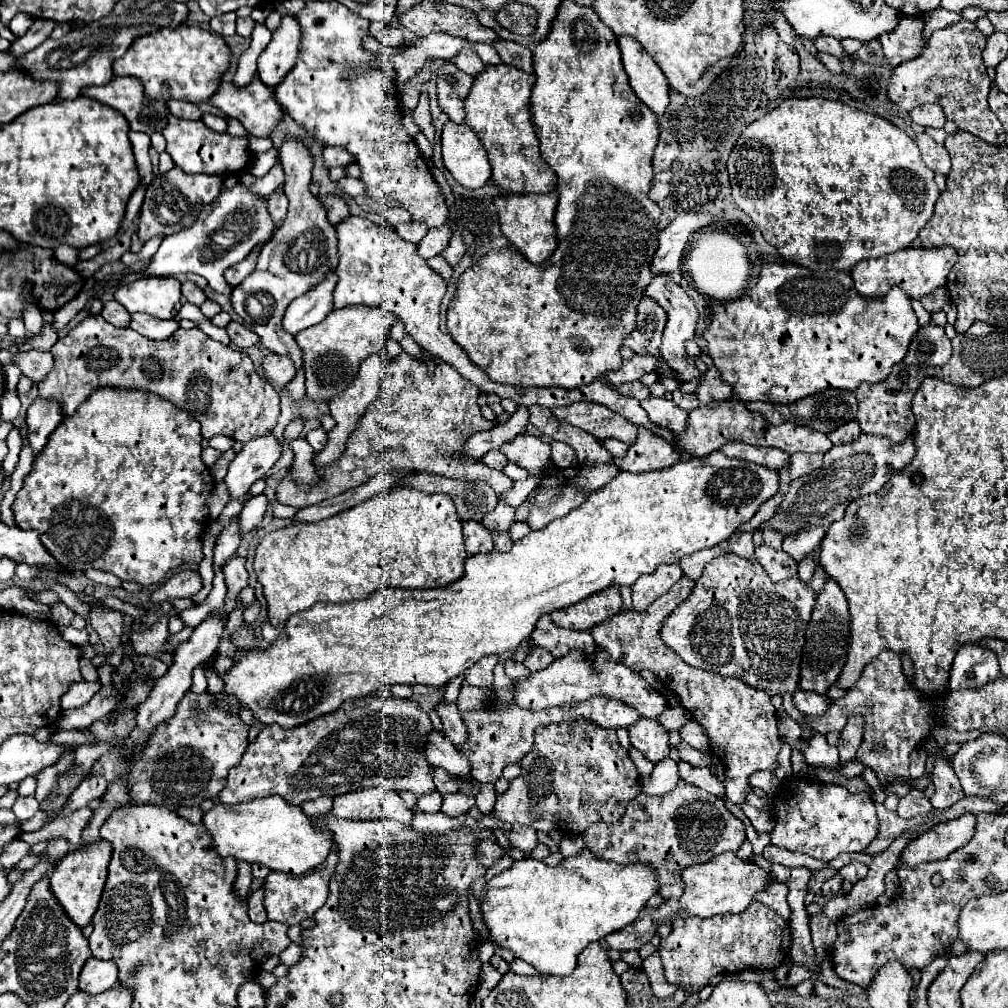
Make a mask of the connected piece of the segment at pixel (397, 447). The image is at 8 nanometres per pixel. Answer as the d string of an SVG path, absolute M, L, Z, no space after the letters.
M405 351L397 355L387 365L387 377L381 379L377 399L365 409L357 427L351 431L343 457L333 463L333 467L327 467L327 471L319 471L323 483L313 487L297 487L289 473L277 487L277 501L293 507L307 507L357 487L373 475L395 469L415 469L467 481L481 479L497 493L511 489L513 481L503 471L489 469L481 461L463 461L459 457L467 437L471 437L475 431L487 431L495 423L485 419L479 411L479 389L437 357L433 357L435 371L429 375L429 357L431 355L427 351L423 351L423 357L413 357Z

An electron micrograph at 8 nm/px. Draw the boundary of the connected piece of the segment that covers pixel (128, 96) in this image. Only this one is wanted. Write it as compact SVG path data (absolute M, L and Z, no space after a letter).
M113 77L101 87L83 87L81 95L97 99L115 111L121 111L133 131L145 131L147 135L161 131L169 115L165 103L145 99L141 81L133 77Z

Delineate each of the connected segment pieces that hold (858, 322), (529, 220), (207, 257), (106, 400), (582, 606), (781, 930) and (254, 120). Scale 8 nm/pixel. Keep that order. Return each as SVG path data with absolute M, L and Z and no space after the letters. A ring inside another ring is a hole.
M787 263L787 265L763 265L761 269L761 275L759 275L759 281L755 287L751 287L743 297L735 299L735 301L729 301L729 303L719 303L713 307L713 321L711 325L705 329L703 337L707 341L707 353L711 355L715 367L719 369L721 373L721 379L725 383L729 383L733 387L733 393L741 399L741 401L773 401L773 403L793 403L793 401L799 401L803 397L809 397L813 393L819 393L819 391L825 391L825 389L851 389L855 391L855 387L863 381L869 381L869 383L879 383L879 381L885 381L891 367L899 361L903 361L905 357L905 351L909 349L909 343L911 343L911 337L917 333L919 325L917 325L917 315L911 307L911 299L899 289L899 287L893 287L885 297L881 299L865 299L861 297L855 287L853 287L853 281L851 281L851 275L847 271L837 271L837 269L831 269L831 271L811 271L807 267L801 267L801 265L793 265L793 263Z
M551 191L545 195L499 195L493 201L495 201L495 209L499 215L499 225L501 225L503 235L531 263L545 261L553 253L553 247L557 245L555 225L553 225L553 215L555 215L555 207L557 207L557 193Z
M237 183L233 189L223 189L221 195L201 211L201 219L193 223L189 229L165 237L157 249L157 253L151 257L149 265L141 271L135 271L135 275L147 275L147 277L171 277L181 273L197 273L207 279L209 287L225 297L231 297L233 287L223 279L225 267L231 267L239 259L245 259L257 243L269 241L269 213L265 211L265 199L259 195L253 195ZM235 215L251 215L251 223L229 223Z
M115 387L95 389L85 399L85 403L81 403L77 407L73 417L61 421L61 425L51 433L45 449L35 455L33 469L27 475L27 479L25 479L23 487L19 489L15 503L13 503L17 527L39 531L39 539L41 539L43 547L57 559L59 565L63 565L69 571L73 571L73 569L77 569L77 571L101 569L101 571L109 571L109 573L117 575L123 581L135 581L143 587L161 583L165 579L167 571L177 569L183 563L189 563L189 565L201 563L203 551L201 551L199 535L207 527L205 501L207 501L211 489L215 487L215 481L209 473L209 467L201 461L201 433L199 433L199 429L201 427L199 427L197 419L193 419L189 413L185 413L183 409L175 407L173 403L169 403L157 395L149 395L139 389L115 389Z
M607 587L605 591L575 603L573 607L565 607L561 611L553 611L551 619L557 627L573 629L573 631L587 631L593 625L601 623L609 615L619 613L623 607L623 599L619 587Z
M753 901L741 915L715 915L709 919L675 919L669 937L659 943L659 957L669 983L687 993L699 993L717 975L739 973L745 969L773 971L791 949L791 927L767 905Z
M253 75L253 81L245 87L237 87L233 81L229 83L221 83L219 91L211 97L211 103L221 109L225 115L235 117L243 123L243 127L247 129L247 133L255 135L255 137L271 137L271 133L275 131L275 127L283 121L283 111L281 107L273 101L273 93L269 87L265 87L259 79L259 75Z

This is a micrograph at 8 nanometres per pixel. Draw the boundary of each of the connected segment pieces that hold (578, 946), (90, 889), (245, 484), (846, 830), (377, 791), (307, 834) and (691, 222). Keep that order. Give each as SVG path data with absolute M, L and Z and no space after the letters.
M587 847L579 855L565 857L559 865L547 865L537 859L515 861L509 869L495 875L487 883L487 895L481 911L491 931L491 939L509 949L515 957L531 963L539 973L547 975L571 975L577 965L577 955L593 941L601 941L605 935L619 931L633 923L647 901L659 893L659 877L649 863L619 865L595 857Z
M101 839L91 845L83 845L81 849L69 851L67 855L63 855L59 859L59 863L51 871L53 893L57 895L59 903L65 907L65 913L79 927L85 927L91 921L93 913L97 911L101 893L103 893L103 887L107 881L107 867L109 867L111 855L113 855L113 847L105 839Z
M263 435L245 443L237 457L229 463L227 475L223 479L229 491L229 499L245 497L253 481L265 477L279 457L281 445L273 435Z
M789 777L783 781L779 795L771 803L775 829L771 843L789 851L799 851L815 859L831 861L847 851L865 851L877 837L875 805L865 793L849 793L839 785L825 785L805 777Z
M371 787L361 791L351 791L333 797L333 809L341 819L369 821L369 819L395 819L403 825L411 823L413 811L405 807L397 791L385 791L383 787Z
M269 795L237 805L215 803L215 807L203 815L203 825L213 835L213 843L221 857L231 855L247 863L265 863L271 871L303 875L321 865L335 847L331 833L317 831L309 819L311 817L305 815L301 807L289 805L279 795Z
M679 213L661 233L659 233L659 249L653 257L653 273L673 273L679 269L685 243L689 237L715 221L713 215L701 213Z

